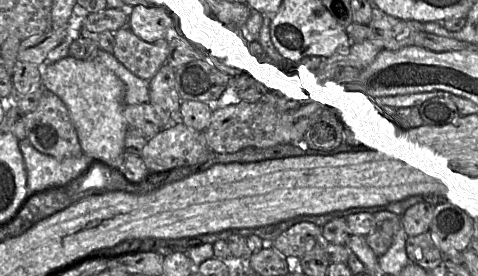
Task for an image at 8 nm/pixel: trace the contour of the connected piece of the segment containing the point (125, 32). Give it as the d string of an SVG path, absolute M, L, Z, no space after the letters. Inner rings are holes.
M128 26L117 30L114 37L112 54L135 76L149 82L165 64L168 39L148 43L137 37Z

